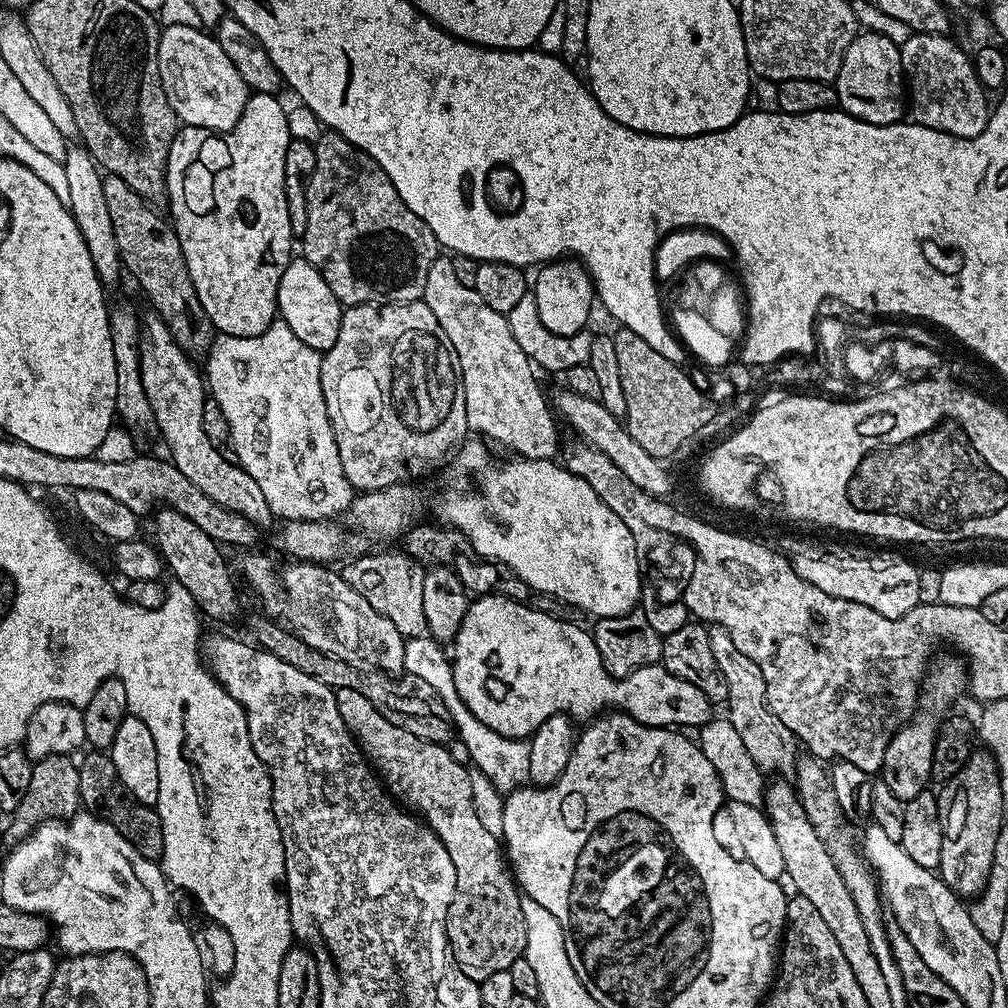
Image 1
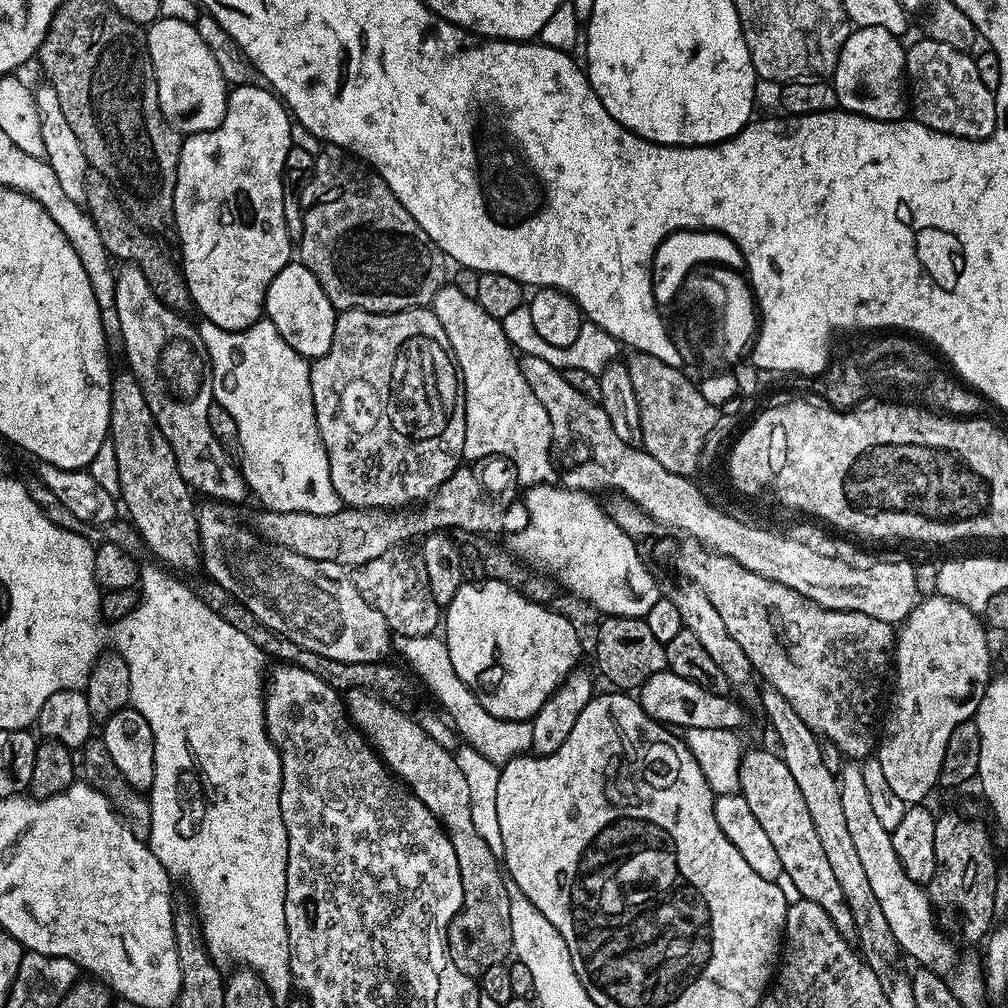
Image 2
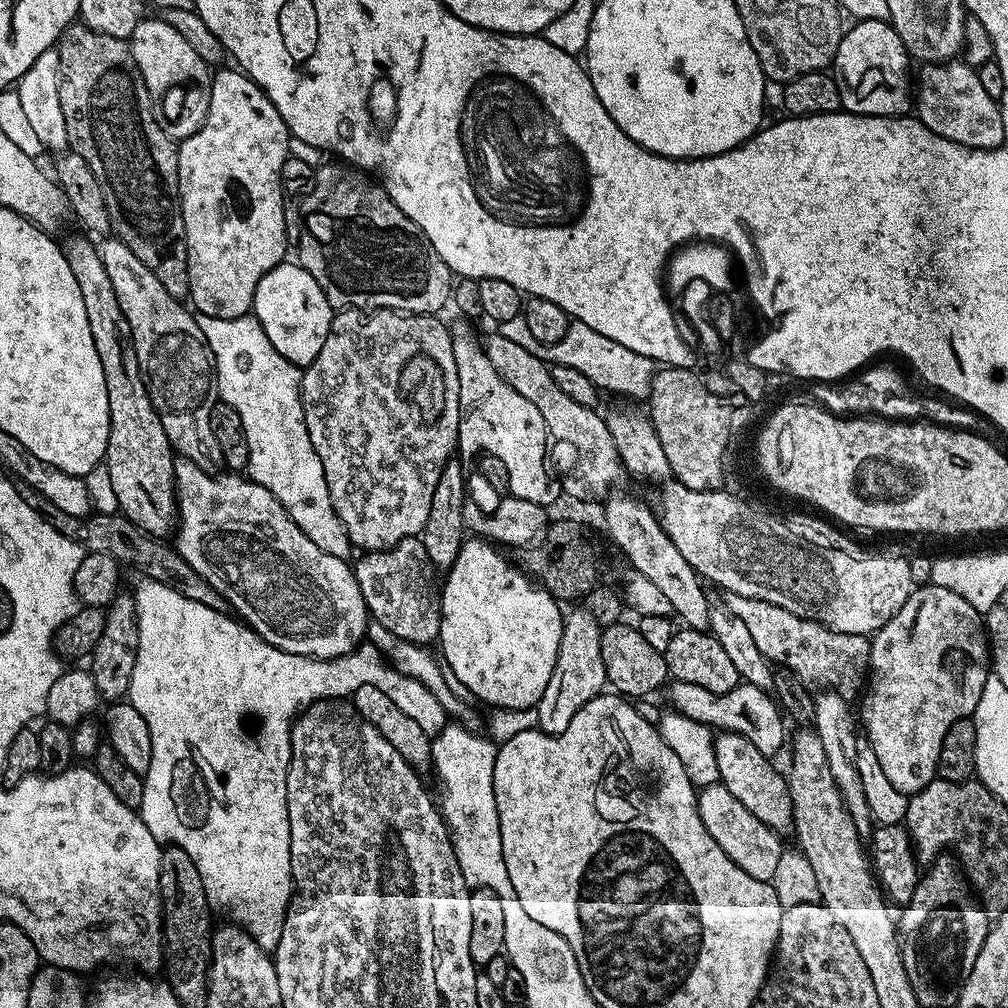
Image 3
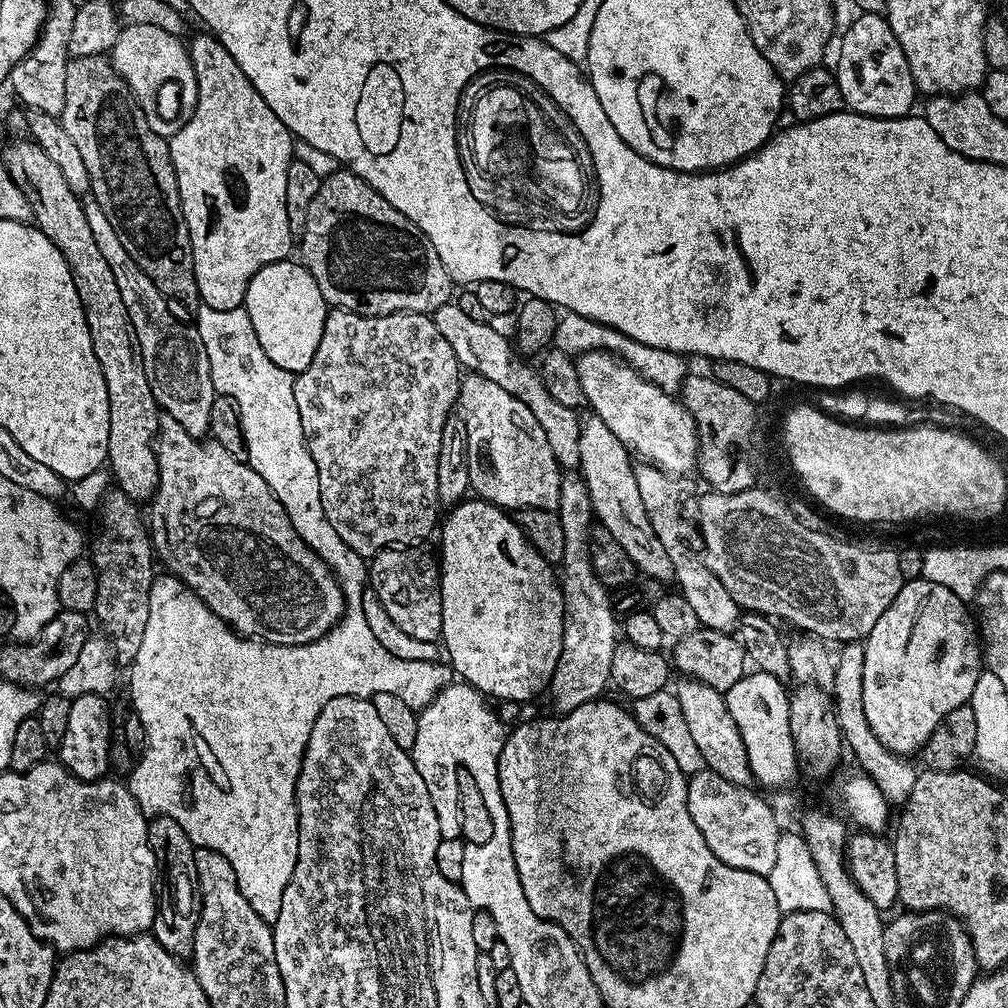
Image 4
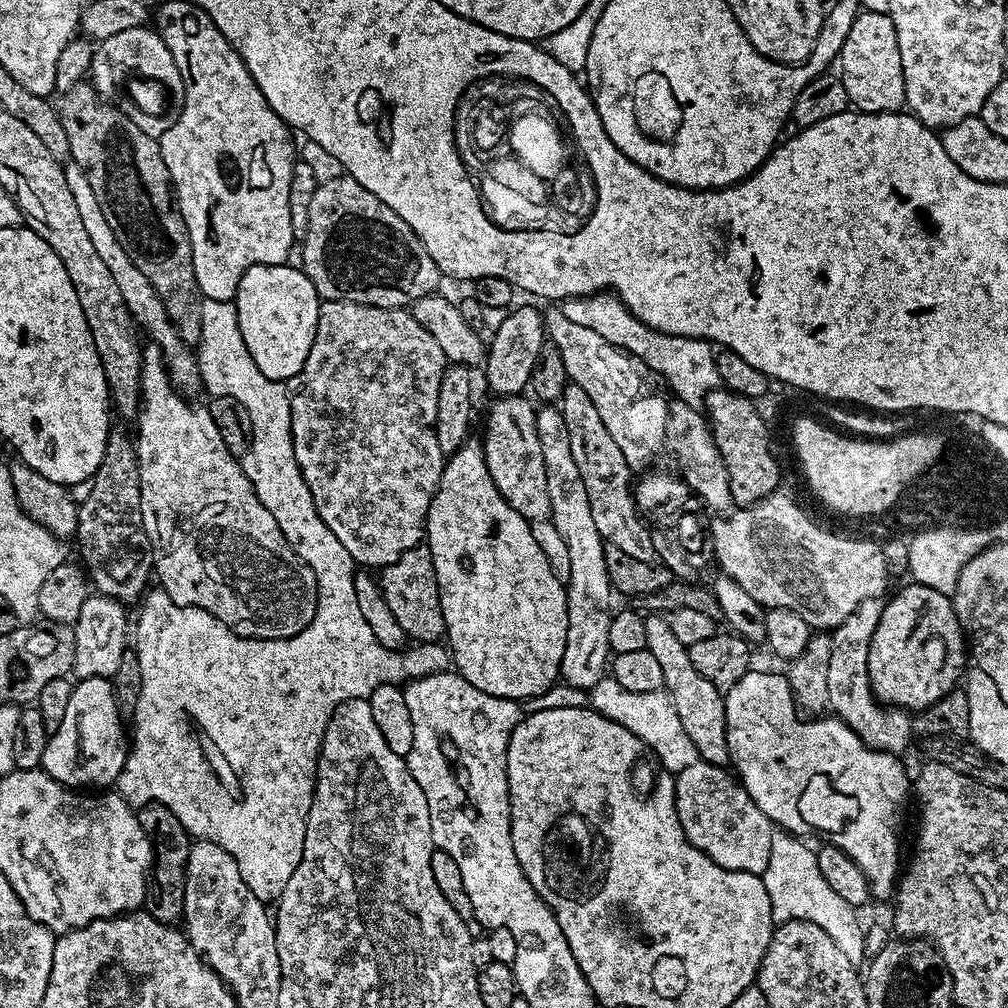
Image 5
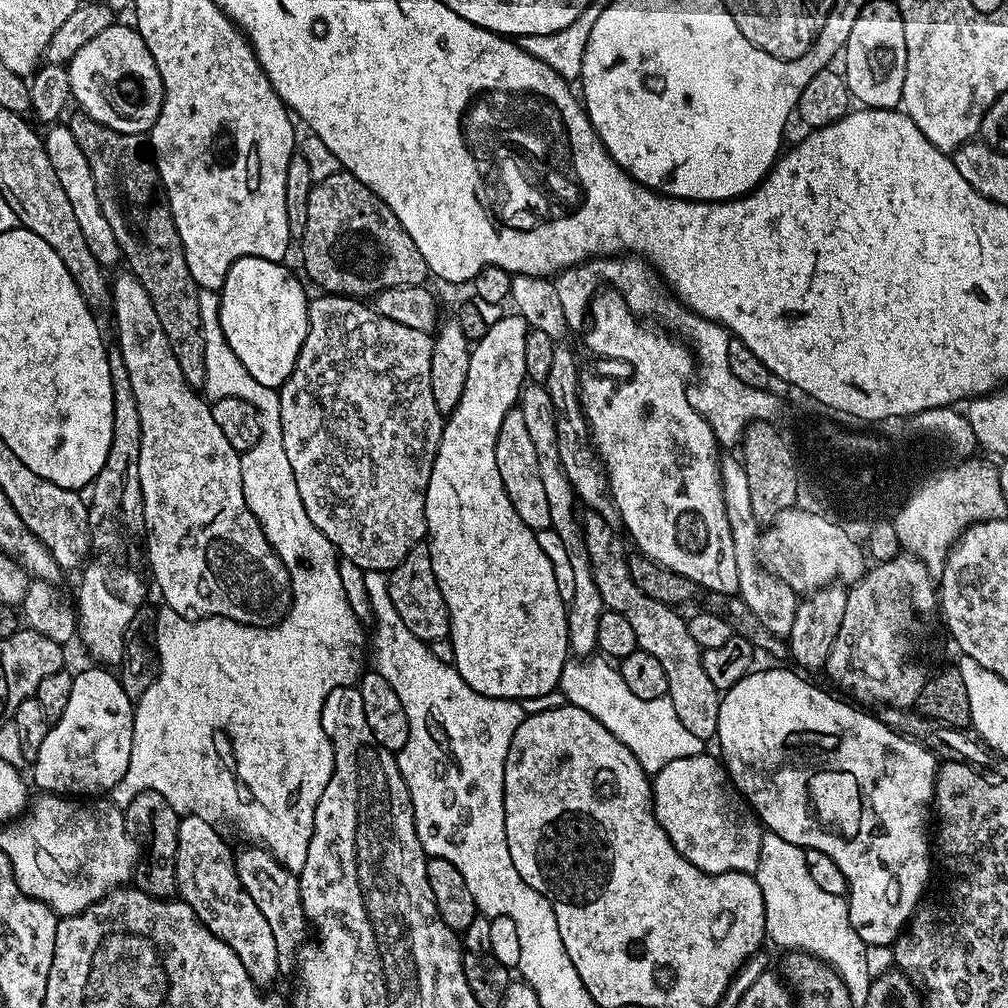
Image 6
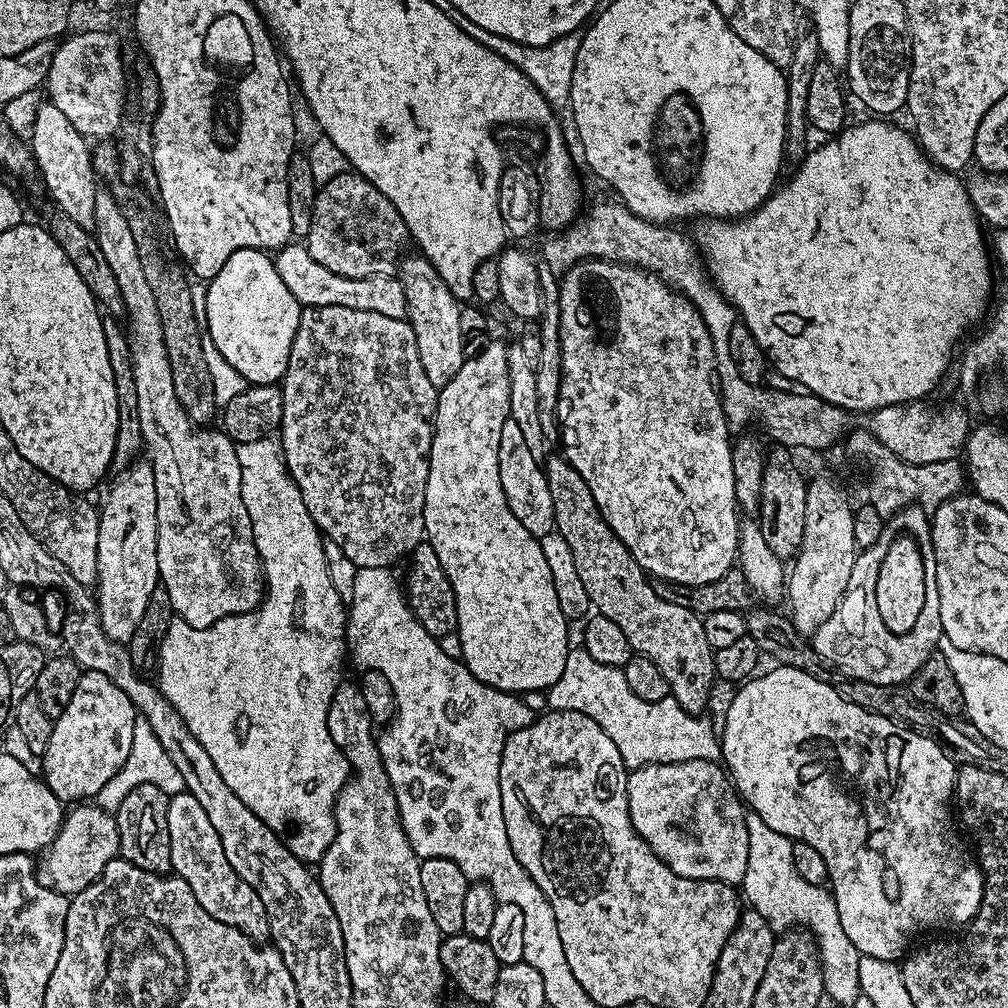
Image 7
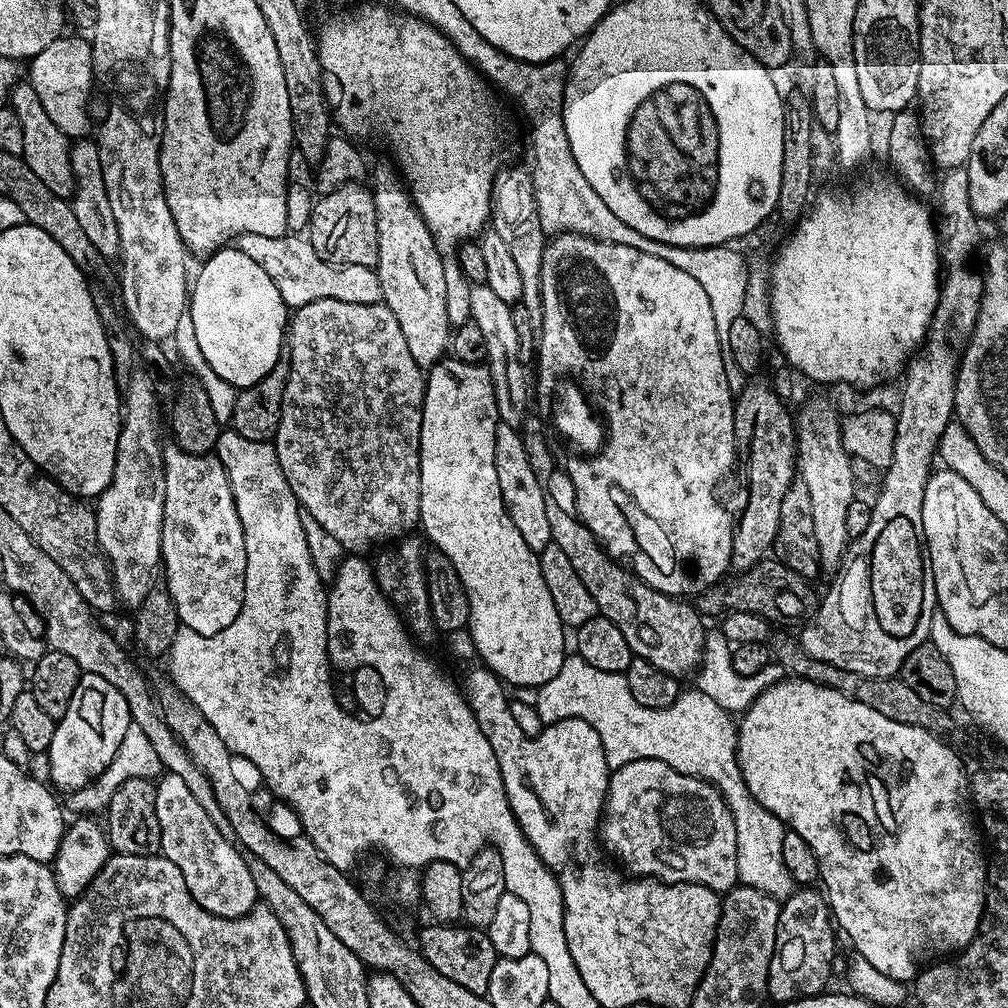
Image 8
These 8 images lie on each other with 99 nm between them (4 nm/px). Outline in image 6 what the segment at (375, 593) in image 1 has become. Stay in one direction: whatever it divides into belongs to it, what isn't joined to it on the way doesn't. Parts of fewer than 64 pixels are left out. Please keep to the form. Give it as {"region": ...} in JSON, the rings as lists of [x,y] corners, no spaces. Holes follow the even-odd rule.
{"region":[[[427,543],[413,546],[400,565],[388,572],[388,585],[390,602],[394,602],[394,610],[398,610],[402,622],[406,622],[411,633],[427,642],[449,639],[452,623],[448,617],[446,598],[442,598],[438,578],[434,578],[434,562],[430,558]]]}

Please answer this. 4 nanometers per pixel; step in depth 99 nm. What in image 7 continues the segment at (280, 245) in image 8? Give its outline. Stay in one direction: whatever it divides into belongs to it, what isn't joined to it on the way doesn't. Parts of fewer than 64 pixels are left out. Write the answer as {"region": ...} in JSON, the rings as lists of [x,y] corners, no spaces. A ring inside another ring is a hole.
{"region":[[[289,242],[275,253],[274,261],[282,282],[286,282],[290,294],[301,306],[346,306],[346,310],[370,310],[386,318],[405,319],[408,315],[406,294],[400,280],[395,276],[371,276],[370,278],[346,278],[326,270],[309,254],[300,242]]]}

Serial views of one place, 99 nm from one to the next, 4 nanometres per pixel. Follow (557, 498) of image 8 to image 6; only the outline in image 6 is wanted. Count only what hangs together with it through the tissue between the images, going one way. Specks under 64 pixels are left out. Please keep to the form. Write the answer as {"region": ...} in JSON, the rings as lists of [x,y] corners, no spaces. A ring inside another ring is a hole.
{"region":[[[591,510],[585,513],[582,516],[584,545],[605,609],[622,614],[622,618],[630,621],[637,649],[654,654],[654,658],[662,662],[662,670],[666,670],[668,683],[667,697],[678,718],[682,718],[682,726],[686,726],[686,730],[690,730],[690,734],[694,734],[699,740],[711,741],[718,730],[722,693],[714,686],[714,682],[710,682],[710,677],[702,666],[702,650],[690,634],[687,619],[683,615],[680,617],[673,605],[658,602],[650,598],[650,594],[642,594],[642,590],[634,586],[634,578],[630,578],[628,569],[628,556],[624,552],[625,537],[619,531],[616,533],[616,528],[599,513]]]}

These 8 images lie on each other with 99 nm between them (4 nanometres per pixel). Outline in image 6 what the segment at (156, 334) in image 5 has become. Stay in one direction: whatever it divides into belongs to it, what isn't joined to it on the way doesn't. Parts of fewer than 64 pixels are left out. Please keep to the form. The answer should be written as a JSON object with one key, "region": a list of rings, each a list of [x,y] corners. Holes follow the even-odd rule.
{"region":[[[64,122],[49,127],[43,133],[42,139],[46,154],[50,158],[50,166],[54,166],[54,174],[58,174],[58,182],[62,182],[66,198],[70,198],[70,206],[74,206],[74,218],[78,218],[78,227],[82,229],[82,235],[86,238],[86,246],[90,246],[90,254],[94,254],[94,258],[98,258],[98,262],[105,266],[121,263],[122,253],[118,246],[118,238],[114,238],[114,230],[110,230],[110,222],[106,222],[106,214],[102,214],[102,206],[98,206],[94,174],[90,174],[90,162],[86,162],[82,146],[74,142],[74,134]]]}

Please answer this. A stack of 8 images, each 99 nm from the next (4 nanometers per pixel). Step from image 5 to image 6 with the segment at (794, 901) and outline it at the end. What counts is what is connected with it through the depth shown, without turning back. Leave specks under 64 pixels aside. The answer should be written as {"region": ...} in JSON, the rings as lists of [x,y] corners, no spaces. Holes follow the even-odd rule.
{"region":[[[765,831],[762,838],[762,854],[754,873],[758,886],[762,890],[762,900],[766,906],[766,936],[773,940],[783,950],[797,950],[808,952],[817,956],[825,964],[830,964],[832,969],[839,974],[846,990],[850,994],[850,1002],[861,1006],[866,1002],[867,992],[873,982],[873,977],[866,966],[866,945],[854,930],[848,913],[848,902],[843,896],[826,894],[810,878],[810,870],[806,870],[804,849],[794,846],[794,842],[786,842],[778,838],[778,834]]]}

